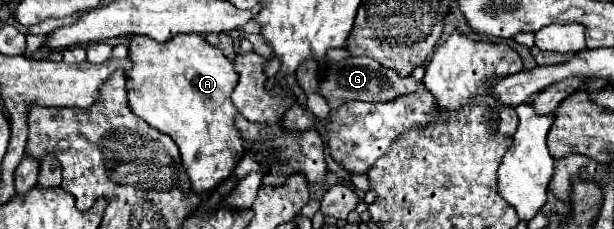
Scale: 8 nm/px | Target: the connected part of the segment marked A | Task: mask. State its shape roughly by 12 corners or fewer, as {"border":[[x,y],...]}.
{"border":[[198,34],[130,36],[130,110],[192,190],[244,154],[232,62]]}

